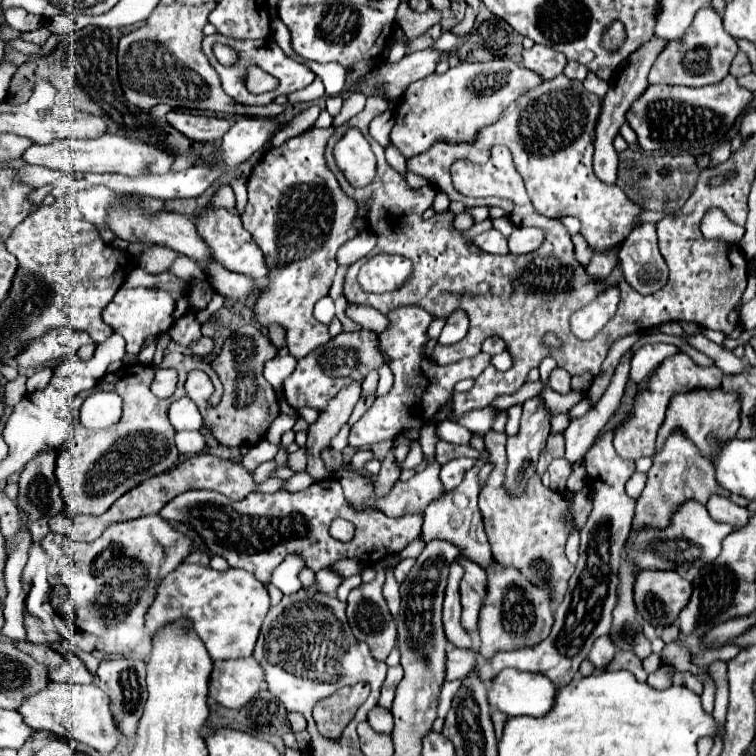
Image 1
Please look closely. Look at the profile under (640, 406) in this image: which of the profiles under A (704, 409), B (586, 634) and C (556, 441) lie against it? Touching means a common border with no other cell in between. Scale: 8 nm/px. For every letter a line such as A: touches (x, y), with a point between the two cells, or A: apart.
A: touches (669, 403)
B: touches (617, 451)
C: apart

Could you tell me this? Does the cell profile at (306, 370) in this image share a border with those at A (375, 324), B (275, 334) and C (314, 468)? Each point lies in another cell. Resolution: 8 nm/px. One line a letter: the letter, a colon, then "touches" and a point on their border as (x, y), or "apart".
A: touches (371, 329)
B: apart
C: touches (337, 393)

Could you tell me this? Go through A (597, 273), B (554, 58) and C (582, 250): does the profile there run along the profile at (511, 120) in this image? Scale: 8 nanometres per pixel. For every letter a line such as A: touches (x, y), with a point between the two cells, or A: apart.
A: touches (606, 252)
B: touches (553, 77)
C: touches (586, 241)

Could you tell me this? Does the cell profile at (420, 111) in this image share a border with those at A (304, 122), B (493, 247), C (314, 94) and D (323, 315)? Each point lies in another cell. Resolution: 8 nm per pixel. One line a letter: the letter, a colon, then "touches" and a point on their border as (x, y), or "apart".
A: apart
B: apart
C: apart
D: apart

